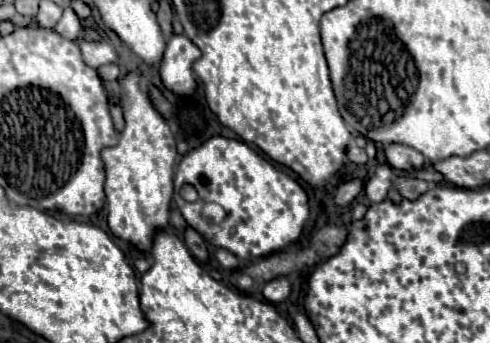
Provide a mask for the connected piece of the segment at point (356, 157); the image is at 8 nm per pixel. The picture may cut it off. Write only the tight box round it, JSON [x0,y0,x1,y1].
[347,144,367,164]

